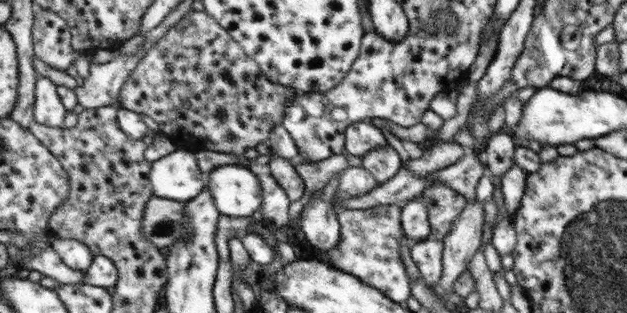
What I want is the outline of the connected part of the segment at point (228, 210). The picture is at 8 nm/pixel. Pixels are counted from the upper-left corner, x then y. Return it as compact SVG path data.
M226 164L213 169L207 179L222 214L238 218L261 214L265 190L260 170L241 164Z

